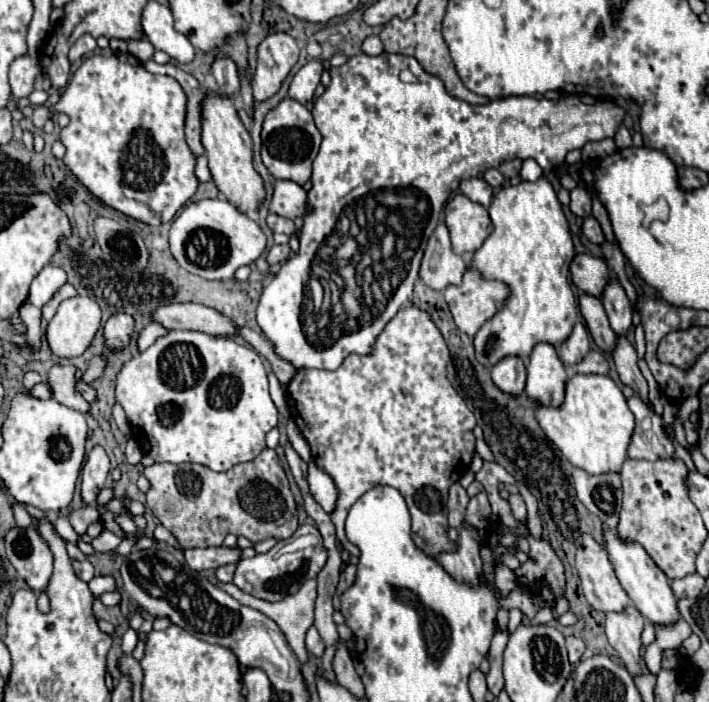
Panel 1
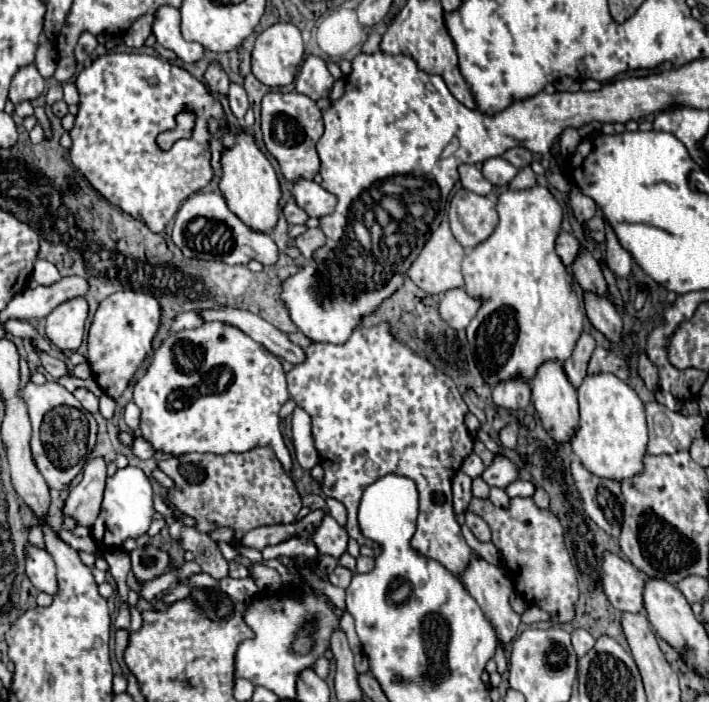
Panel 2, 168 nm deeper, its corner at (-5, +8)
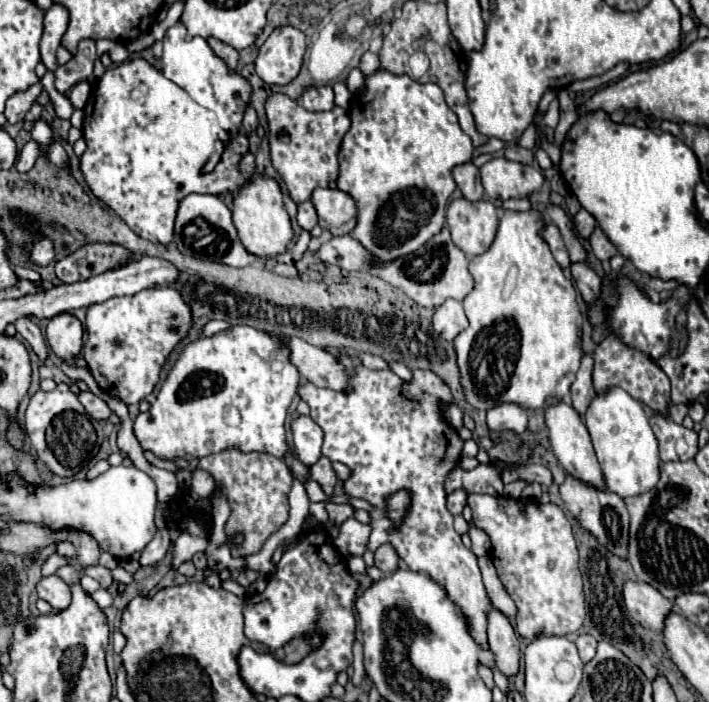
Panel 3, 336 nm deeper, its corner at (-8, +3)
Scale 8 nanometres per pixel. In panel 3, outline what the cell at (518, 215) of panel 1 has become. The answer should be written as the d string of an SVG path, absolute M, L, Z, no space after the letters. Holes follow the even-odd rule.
M505 210L501 220L499 220L499 230L497 230L497 236L493 240L493 244L489 246L487 252L479 254L479 256L473 256L469 260L469 272L471 276L475 278L475 286L473 290L467 294L467 298L463 300L463 308L465 308L465 314L469 318L469 328L463 330L457 338L455 338L455 350L457 350L457 362L459 362L459 370L461 370L461 382L463 382L463 390L465 390L465 398L467 402L477 408L477 410L489 410L497 404L503 404L503 402L515 402L523 408L541 408L547 404L547 400L561 400L569 394L569 386L571 382L575 380L575 372L579 368L579 360L581 360L581 312L579 312L579 306L577 306L577 300L575 300L575 288L571 284L571 280L567 280L563 276L563 270L559 268L559 264L555 262L545 238L541 236L545 228L545 218L539 210L527 210L527 212L515 212L515 210Z

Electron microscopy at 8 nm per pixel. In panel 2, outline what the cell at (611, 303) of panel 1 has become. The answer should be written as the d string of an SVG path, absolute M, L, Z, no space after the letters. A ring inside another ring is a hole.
M606 223L606 263L614 271L616 277L626 279L632 269L632 257L630 253L618 243L612 227Z

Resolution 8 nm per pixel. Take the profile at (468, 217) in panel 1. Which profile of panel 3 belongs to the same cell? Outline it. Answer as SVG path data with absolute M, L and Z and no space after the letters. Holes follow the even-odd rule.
M459 198L453 200L447 210L447 224L455 246L459 246L467 258L473 258L491 246L497 232L497 210L489 200L469 202Z

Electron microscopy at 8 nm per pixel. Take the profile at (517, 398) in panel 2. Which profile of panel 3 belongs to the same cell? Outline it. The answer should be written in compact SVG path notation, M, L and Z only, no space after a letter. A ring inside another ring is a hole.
M513 402L493 406L487 412L487 426L495 432L513 430L515 434L521 434L523 430L527 430L527 410Z

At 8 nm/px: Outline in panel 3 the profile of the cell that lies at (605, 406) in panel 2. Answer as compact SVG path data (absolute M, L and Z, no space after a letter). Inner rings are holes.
M611 386L591 400L583 420L591 434L607 490L619 494L621 498L629 498L643 494L657 484L661 464L661 460L657 460L657 438L649 426L641 402L631 398L625 390Z

